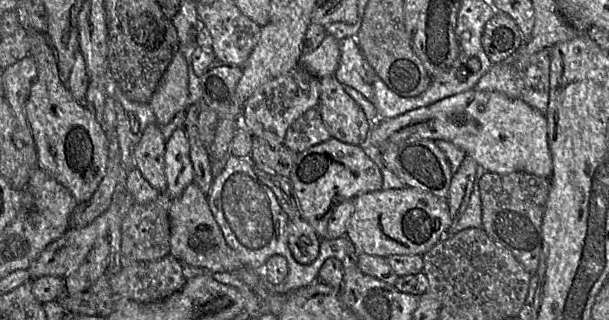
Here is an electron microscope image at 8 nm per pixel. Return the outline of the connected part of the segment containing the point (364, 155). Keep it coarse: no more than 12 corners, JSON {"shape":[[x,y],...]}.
{"shape":[[331,137],[289,177],[302,218],[325,239],[335,208],[382,189],[362,145]]}

